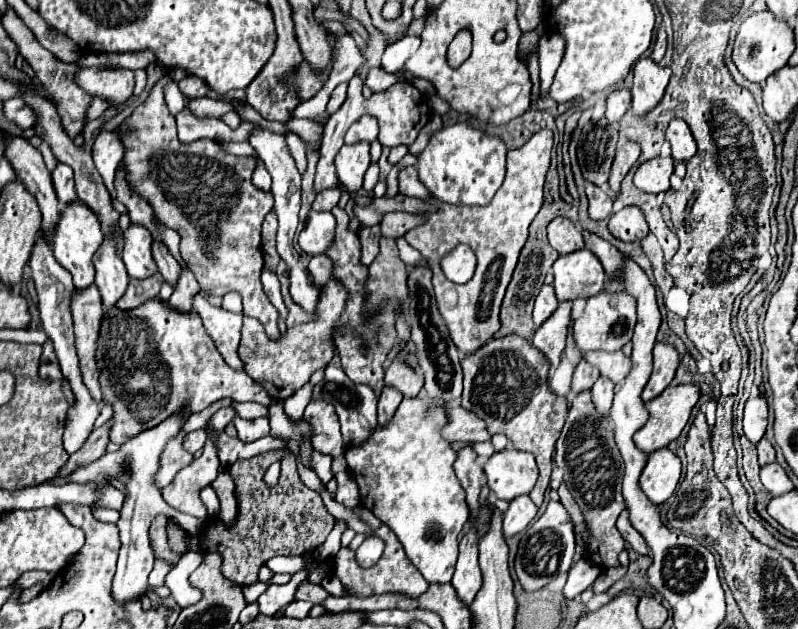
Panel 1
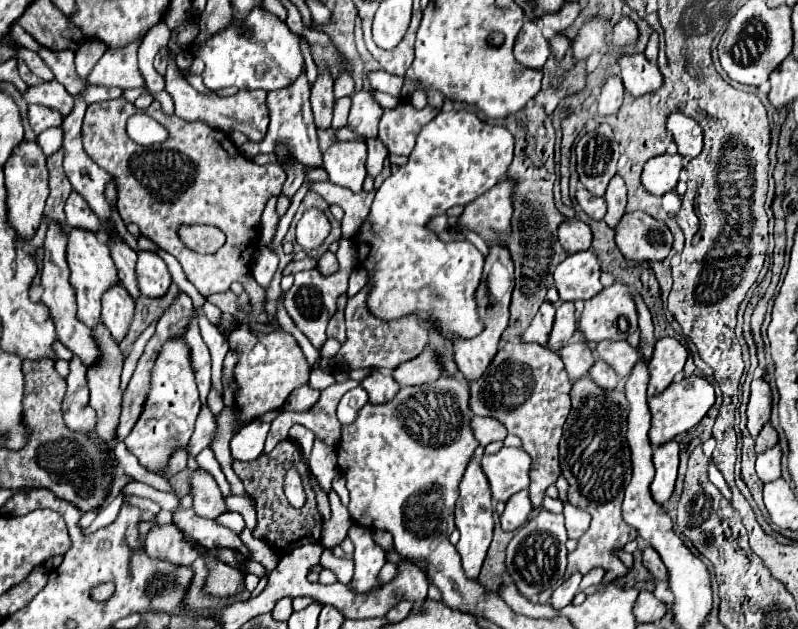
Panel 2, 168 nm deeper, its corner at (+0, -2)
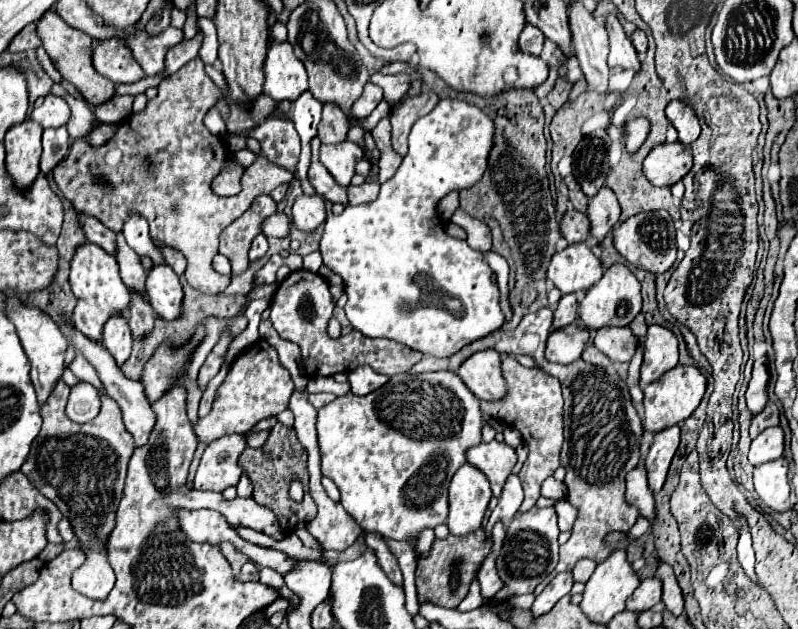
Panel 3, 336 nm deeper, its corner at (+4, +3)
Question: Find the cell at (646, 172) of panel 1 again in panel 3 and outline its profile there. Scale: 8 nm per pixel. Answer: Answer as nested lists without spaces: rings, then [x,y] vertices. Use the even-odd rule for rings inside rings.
[[[673,141],[673,143],[661,143],[643,161],[643,173],[653,185],[673,185],[685,177],[685,173],[691,169],[693,157],[691,147]]]

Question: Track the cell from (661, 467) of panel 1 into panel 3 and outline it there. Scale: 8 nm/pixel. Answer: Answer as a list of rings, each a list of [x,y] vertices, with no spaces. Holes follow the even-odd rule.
[[[673,425],[673,427],[667,427],[667,429],[655,433],[649,455],[645,457],[649,487],[653,493],[659,493],[665,483],[669,463],[679,447],[679,431],[681,431],[679,425]]]

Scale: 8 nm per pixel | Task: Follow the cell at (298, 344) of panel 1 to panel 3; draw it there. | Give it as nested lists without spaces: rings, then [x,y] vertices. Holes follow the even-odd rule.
[[[259,339],[255,341],[255,345],[251,345],[233,361],[225,381],[219,385],[215,393],[211,413],[199,419],[193,425],[193,431],[197,439],[203,443],[211,443],[231,433],[249,433],[261,419],[275,417],[281,411],[285,411],[293,389],[295,389],[293,379],[289,371],[281,365],[275,349],[267,341]]]

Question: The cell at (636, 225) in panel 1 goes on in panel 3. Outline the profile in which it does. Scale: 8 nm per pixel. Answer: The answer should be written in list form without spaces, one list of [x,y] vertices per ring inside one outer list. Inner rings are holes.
[[[651,211],[651,213],[639,213],[629,217],[619,225],[619,229],[613,231],[615,235],[615,249],[633,265],[653,273],[661,275],[669,271],[677,259],[677,245],[675,245],[675,225],[667,211]]]

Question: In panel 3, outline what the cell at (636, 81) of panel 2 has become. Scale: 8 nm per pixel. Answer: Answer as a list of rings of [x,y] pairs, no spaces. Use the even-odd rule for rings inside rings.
[[[615,13],[605,17],[605,27],[609,33],[609,67],[623,67],[631,71],[639,71],[639,57],[635,47],[631,45],[629,37],[625,35],[619,19]]]

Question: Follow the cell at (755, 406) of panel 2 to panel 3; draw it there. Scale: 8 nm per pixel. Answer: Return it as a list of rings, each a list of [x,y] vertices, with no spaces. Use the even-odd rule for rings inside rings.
[[[767,357],[755,359],[753,363],[753,377],[749,381],[745,399],[747,407],[751,413],[759,413],[765,403],[767,403],[767,381],[769,381],[769,371],[767,371]]]

